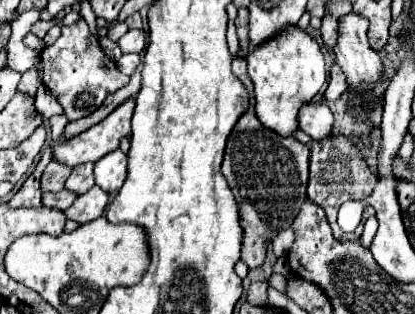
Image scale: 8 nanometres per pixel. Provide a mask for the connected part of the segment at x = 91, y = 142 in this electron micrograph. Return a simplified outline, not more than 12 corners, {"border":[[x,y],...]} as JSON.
{"border":[[135,101],[121,103],[81,135],[65,137],[65,115],[51,125],[53,159],[95,163],[131,135]]}

